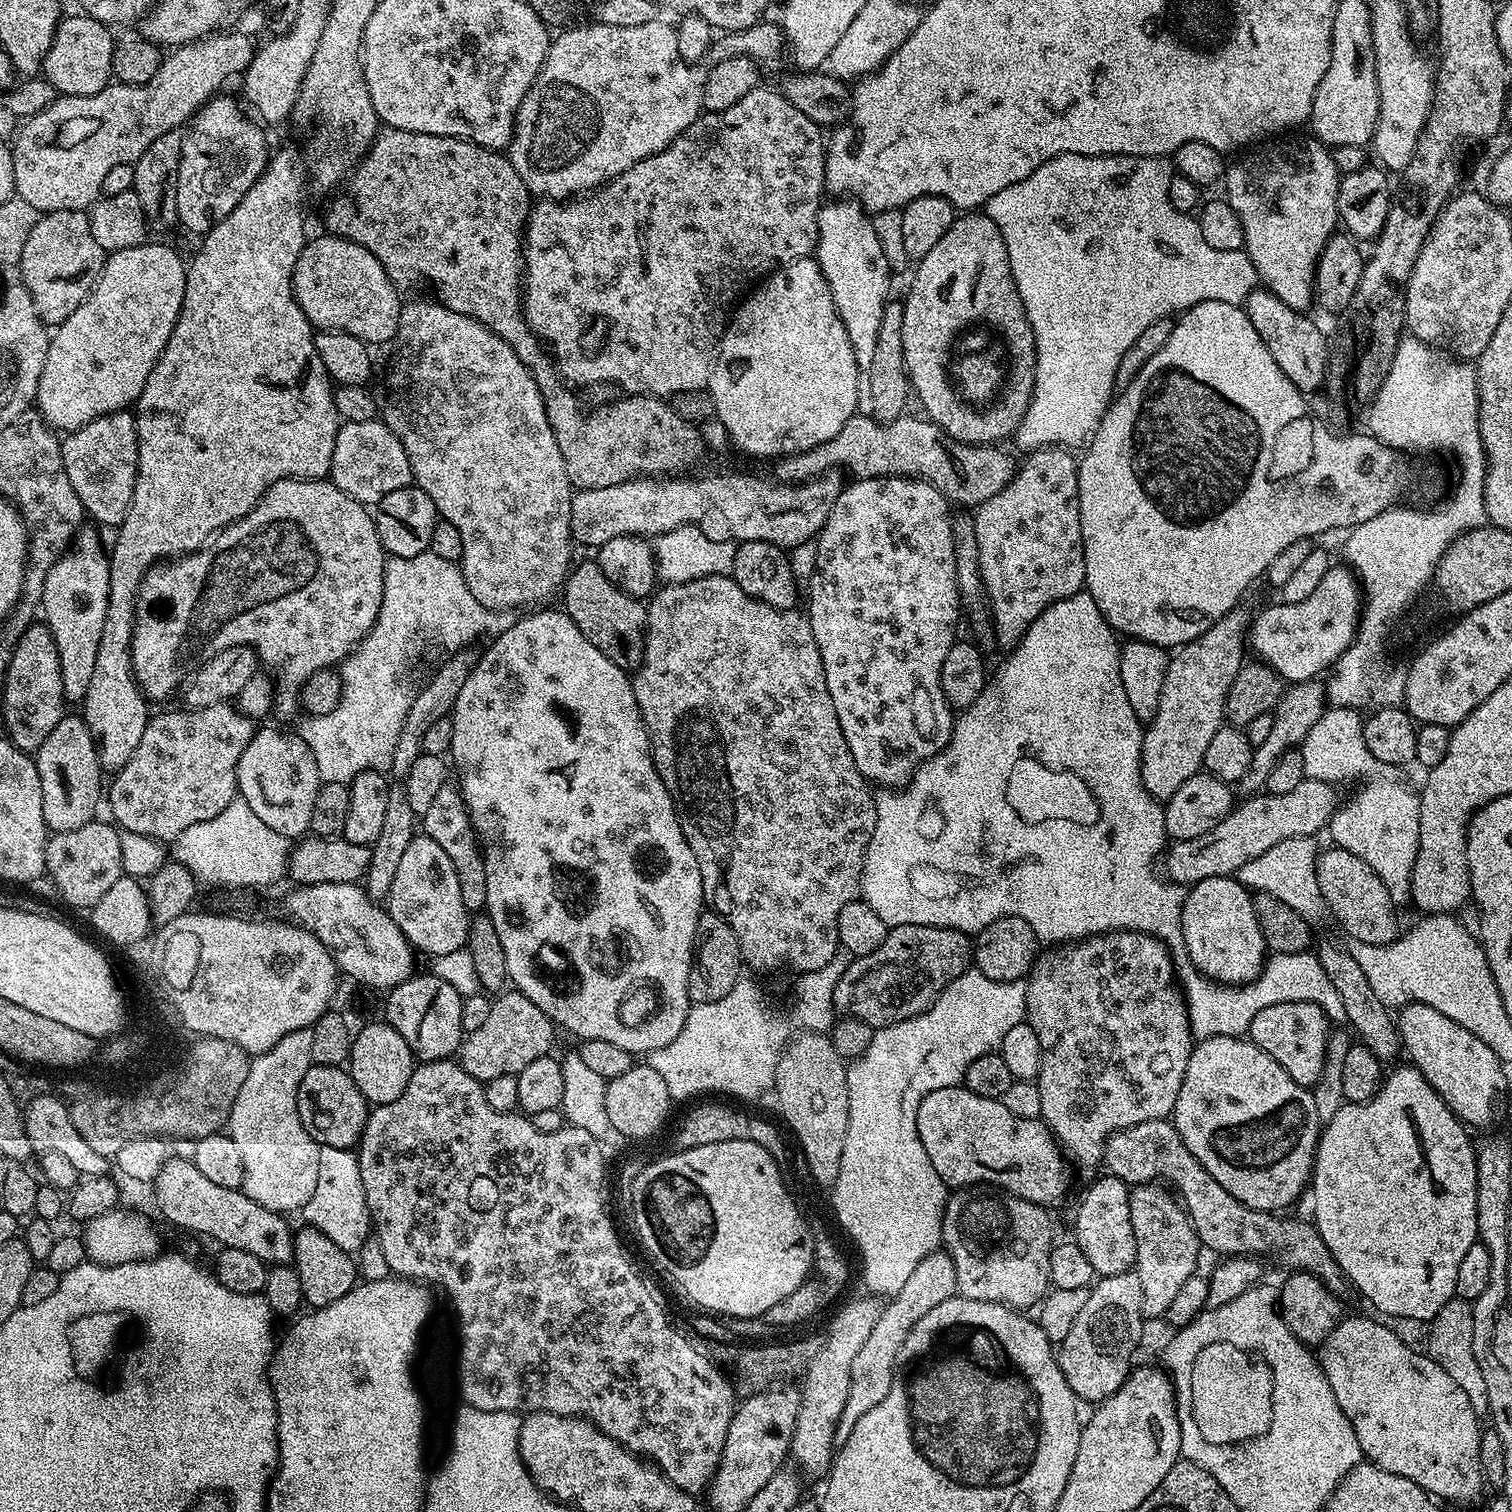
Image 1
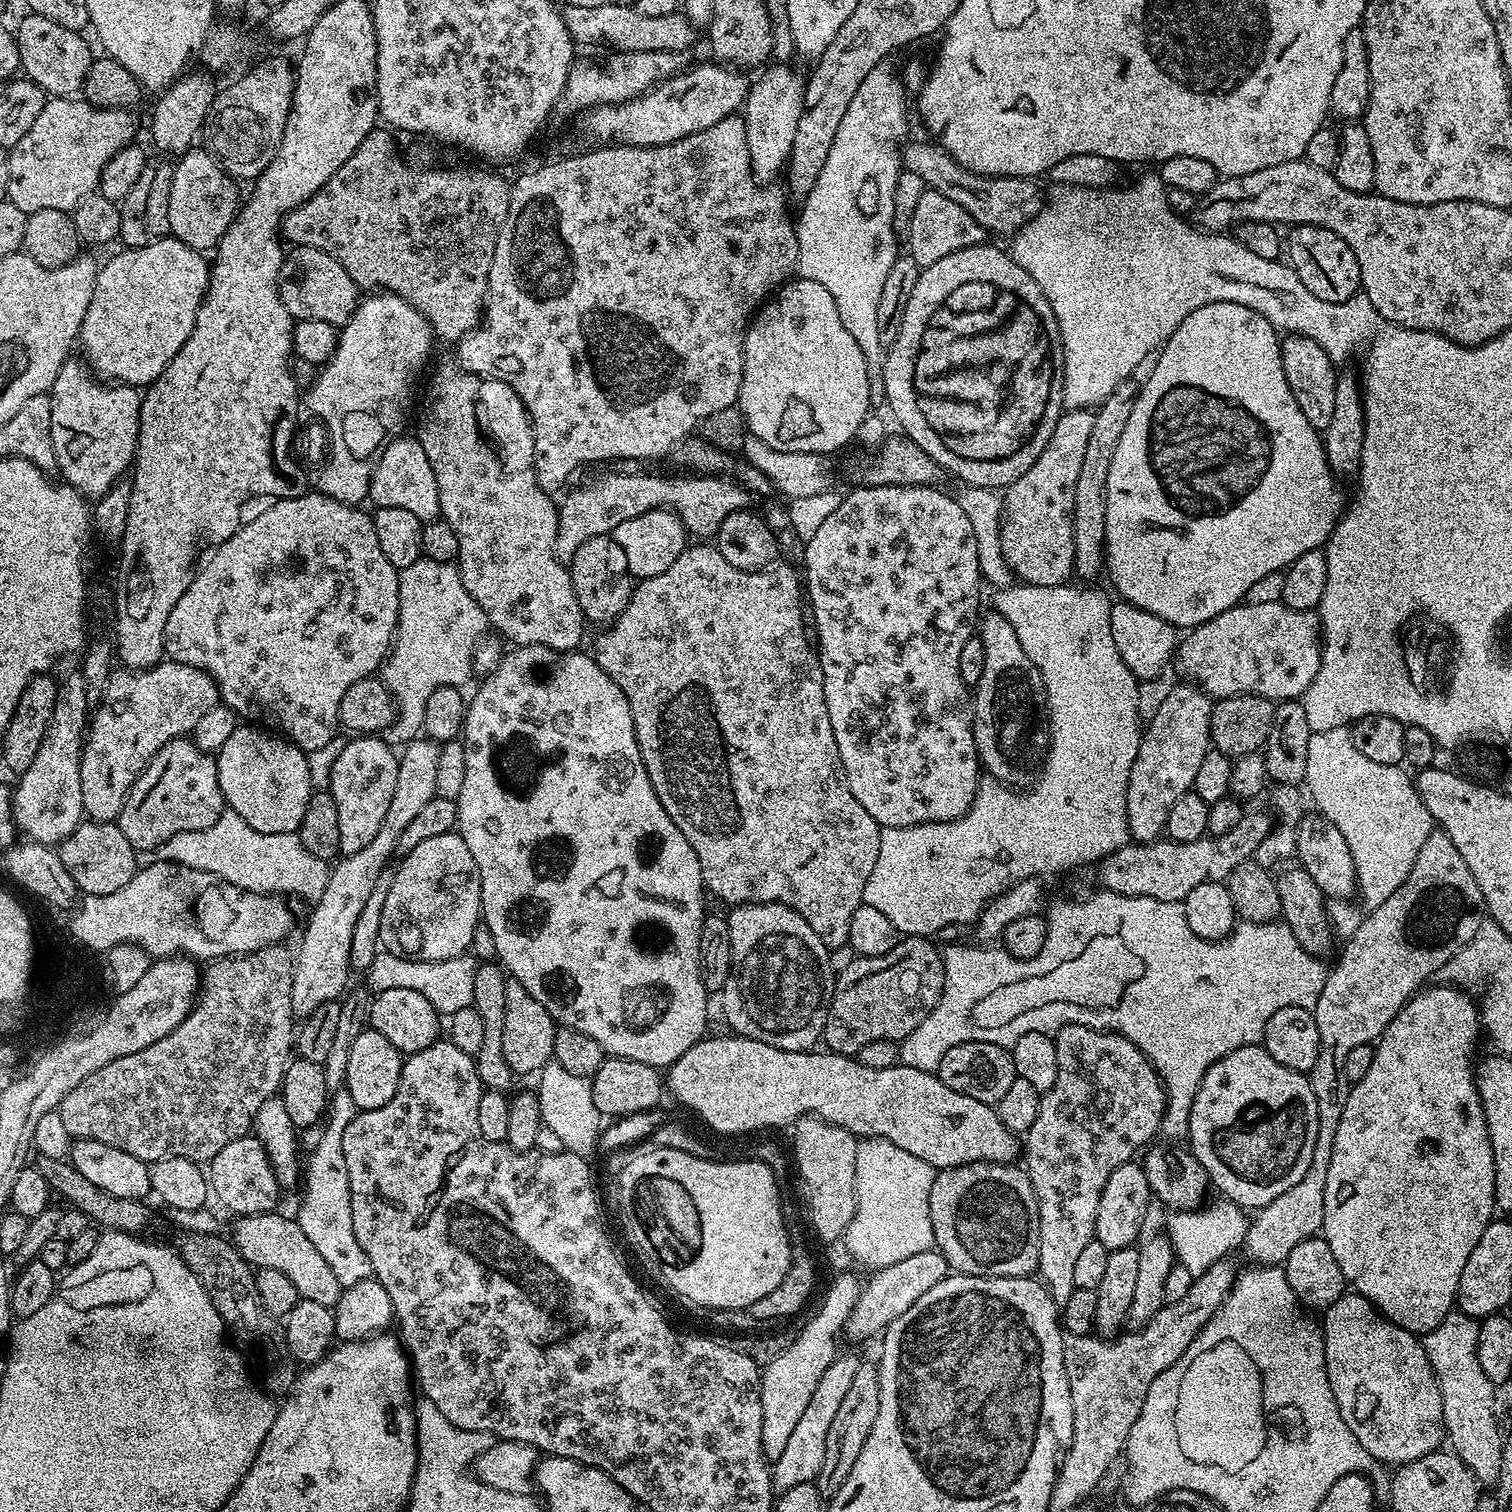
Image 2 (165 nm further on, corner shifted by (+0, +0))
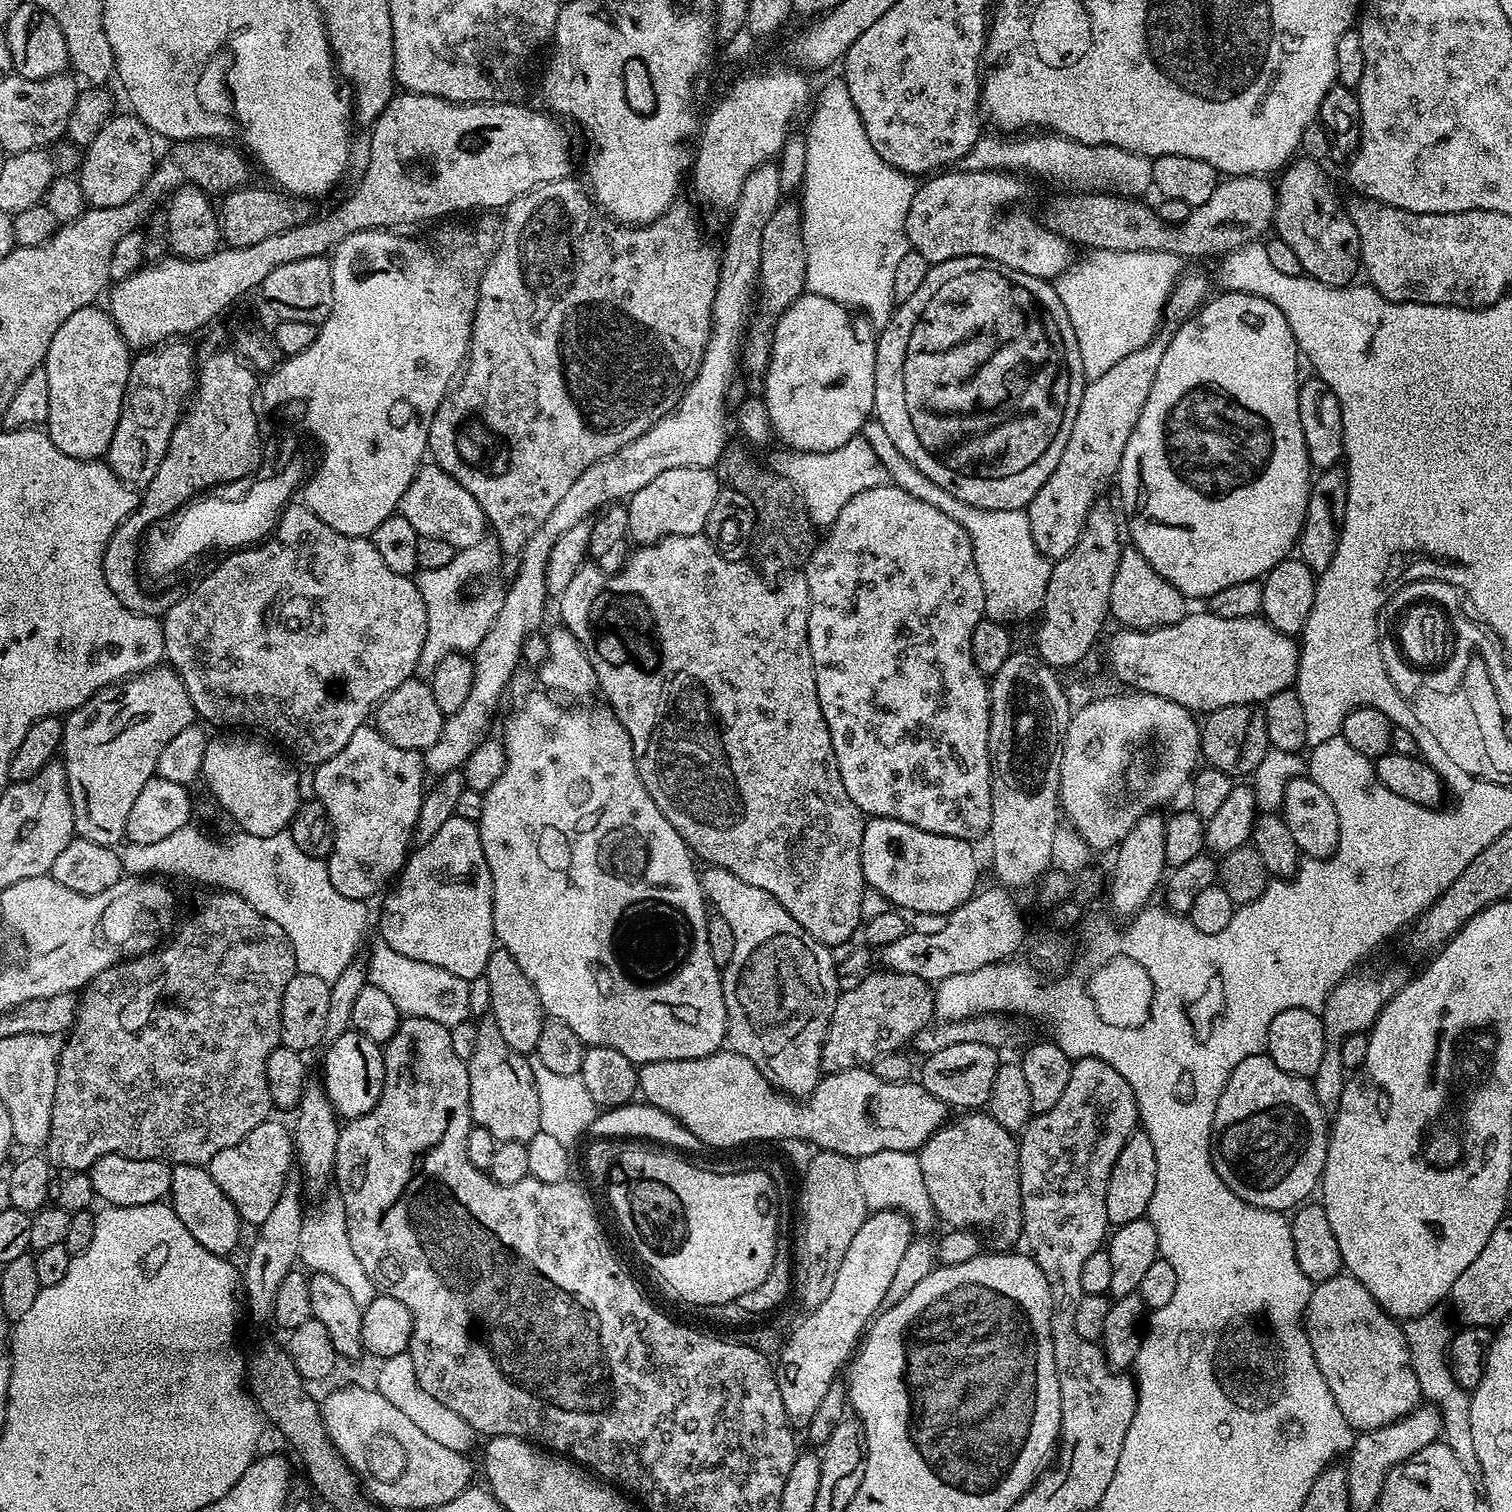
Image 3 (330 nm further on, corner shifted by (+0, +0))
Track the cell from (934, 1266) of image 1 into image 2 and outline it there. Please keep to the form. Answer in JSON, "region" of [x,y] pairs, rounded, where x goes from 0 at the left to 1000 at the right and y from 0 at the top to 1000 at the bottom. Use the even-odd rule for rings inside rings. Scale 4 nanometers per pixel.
{"region":[[[574,901],[569,901],[567,909],[565,909],[565,914],[562,914],[562,919],[557,927],[557,930],[552,935],[552,940],[546,948],[546,964],[544,967],[544,972],[541,972],[539,982],[545,993],[554,988],[557,980],[560,980],[560,975],[570,962],[570,956],[573,956],[573,951],[575,951],[575,946],[578,943],[578,938],[581,938],[582,929],[582,910],[581,905]]]}

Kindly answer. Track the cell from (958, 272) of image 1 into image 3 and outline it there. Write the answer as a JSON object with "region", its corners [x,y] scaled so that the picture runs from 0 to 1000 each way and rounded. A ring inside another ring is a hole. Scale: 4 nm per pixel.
{"region":[[[637,169],[616,175],[612,184],[610,184],[610,189],[607,189],[607,192],[604,192],[599,200],[594,202],[589,213],[581,220],[577,269],[578,277],[583,279],[593,297],[596,298],[598,303],[604,306],[610,313],[620,319],[623,324],[628,324],[631,329],[636,329],[636,332],[642,332],[642,335],[647,335],[649,337],[677,337],[684,327],[689,324],[692,316],[697,313],[700,303],[702,303],[702,298],[705,298],[705,292],[708,292],[708,284],[710,284],[710,276],[713,276],[713,269],[716,266],[718,253],[713,224],[710,221],[710,216],[708,216],[705,202],[702,202],[698,190],[692,185],[676,181],[676,179],[668,179],[668,176],[663,176],[663,173],[657,173],[651,169]],[[653,217],[661,219],[661,226],[654,233],[653,226],[648,225],[648,220]]]}

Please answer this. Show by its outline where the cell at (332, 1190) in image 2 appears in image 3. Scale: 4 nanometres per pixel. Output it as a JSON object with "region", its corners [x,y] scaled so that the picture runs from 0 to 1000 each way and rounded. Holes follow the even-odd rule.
{"region":[[[219,790],[210,798],[209,802],[207,804],[206,802],[202,806],[198,819],[198,835],[202,836],[200,838],[204,842],[218,843],[218,845],[221,845],[225,849],[234,858],[235,863],[240,866],[250,856],[250,853],[247,851],[247,848],[245,848],[245,843],[242,843],[242,840],[239,840],[239,835],[237,835],[237,831],[231,825],[231,819],[229,816],[229,798],[225,790]]]}

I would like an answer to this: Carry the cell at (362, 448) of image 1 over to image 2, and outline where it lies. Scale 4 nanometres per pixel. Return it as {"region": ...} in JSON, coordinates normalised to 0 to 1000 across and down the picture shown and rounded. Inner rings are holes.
{"region":[[[274,290],[261,291],[255,293],[248,305],[246,318],[243,322],[243,331],[247,332],[249,336],[266,335],[271,337],[274,343],[281,345],[289,343],[291,341],[290,319],[284,308],[284,303],[282,303],[282,298],[279,298],[277,291]]]}

